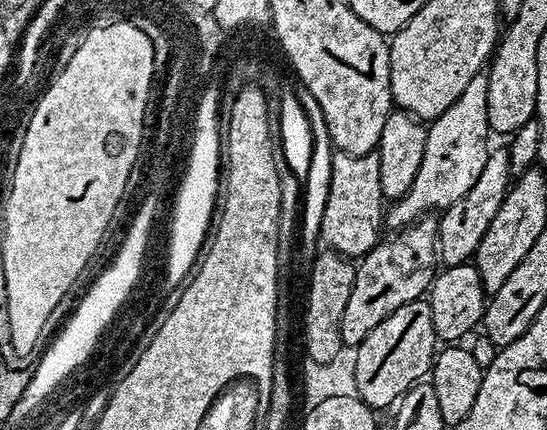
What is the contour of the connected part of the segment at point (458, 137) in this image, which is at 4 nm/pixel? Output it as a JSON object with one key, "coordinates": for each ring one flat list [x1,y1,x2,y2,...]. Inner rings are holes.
{"coordinates":[[487,75,470,78,466,90,458,94,458,98,437,120,427,125,428,137,426,150,422,154,422,166,418,166,414,186,410,186,403,198,387,209,387,227,389,224,392,230,404,229,425,214,450,207,466,194,466,190,470,190,470,186,474,186,478,174,482,174,482,166,486,166,490,151,490,129,486,118,487,85]]}

